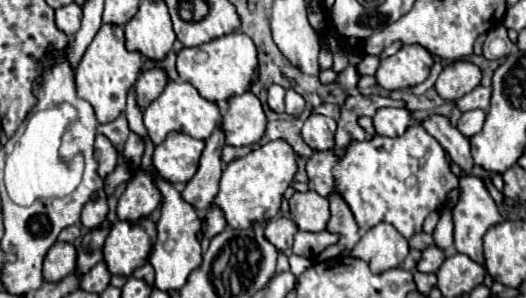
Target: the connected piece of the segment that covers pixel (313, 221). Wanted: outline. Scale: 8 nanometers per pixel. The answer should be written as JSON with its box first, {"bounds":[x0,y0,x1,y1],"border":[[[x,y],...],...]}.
{"bounds":[289,191,329,231],"border":[[[315,191],[293,193],[289,199],[291,221],[301,231],[323,231],[329,221],[329,201]]]}

